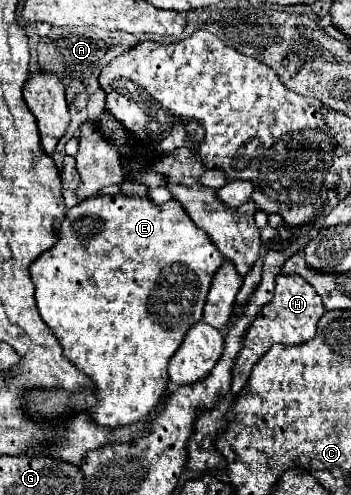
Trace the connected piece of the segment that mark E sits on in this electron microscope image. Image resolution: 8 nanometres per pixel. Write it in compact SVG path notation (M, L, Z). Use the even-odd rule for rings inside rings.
M115 194L115 196L93 196L87 198L83 202L79 202L75 208L67 210L63 222L59 224L57 230L57 244L53 248L49 248L47 252L43 252L31 266L31 278L35 282L35 300L37 300L37 310L43 318L43 322L49 326L49 330L53 332L53 336L59 340L63 354L83 372L91 378L93 386L87 388L85 392L69 392L69 390L25 390L23 394L23 408L27 412L29 418L37 420L37 422L63 422L65 418L71 418L77 412L85 412L95 424L103 426L103 428L119 428L119 426L131 426L135 422L143 422L153 410L155 406L161 402L163 394L167 392L169 386L169 374L167 374L167 364L171 360L171 356L177 352L177 348L181 346L185 334L189 332L189 328L201 320L203 316L203 306L205 306L205 298L211 286L211 280L217 272L217 268L223 264L223 256L219 254L219 250L215 248L215 244L209 240L209 236L197 228L193 224L193 220L185 214L185 210L181 208L181 204L177 200L169 200L163 206L153 204L147 198L139 198L139 196L123 196L123 194Z

